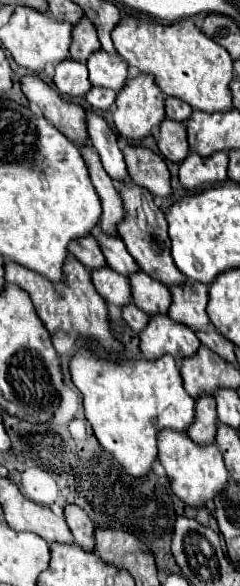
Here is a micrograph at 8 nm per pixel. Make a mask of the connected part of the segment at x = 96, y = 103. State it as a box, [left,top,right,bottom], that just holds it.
[85,87,115,111]

